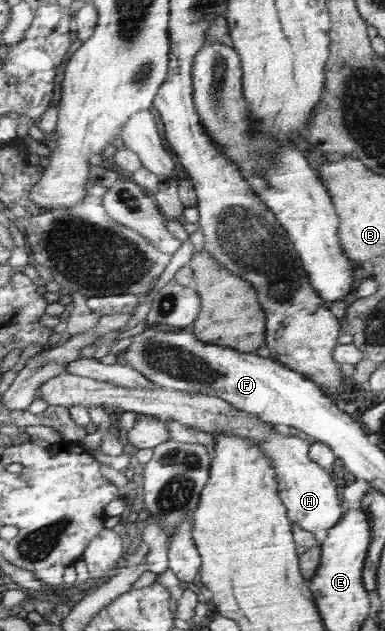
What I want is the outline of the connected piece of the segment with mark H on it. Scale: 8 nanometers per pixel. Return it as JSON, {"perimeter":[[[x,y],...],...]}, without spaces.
{"perimeter":[[[64,373],[56,378],[51,378],[48,382],[45,382],[39,390],[38,398],[47,402],[49,406],[66,406],[70,408],[72,406],[100,406],[104,410],[113,413],[122,412],[134,412],[141,415],[149,415],[164,422],[182,422],[190,428],[196,428],[196,430],[202,430],[202,432],[208,432],[218,436],[218,434],[234,434],[234,436],[240,436],[244,440],[252,440],[254,444],[258,444],[262,450],[264,450],[266,456],[270,457],[272,464],[274,464],[274,470],[277,473],[278,491],[281,493],[282,500],[287,506],[289,517],[293,520],[294,524],[304,528],[311,534],[318,534],[322,530],[327,532],[336,524],[340,523],[344,513],[344,501],[340,498],[340,492],[338,492],[338,481],[331,475],[331,472],[322,468],[316,461],[312,460],[309,456],[310,448],[312,445],[308,439],[302,440],[300,436],[296,436],[294,431],[286,430],[278,426],[270,424],[262,420],[256,414],[244,412],[241,409],[234,408],[234,405],[230,402],[210,396],[196,393],[194,395],[186,391],[172,391],[170,389],[157,386],[150,390],[149,388],[141,388],[136,390],[135,388],[124,388],[122,386],[116,386],[109,382],[102,382],[101,380],[94,380],[93,378],[86,378],[85,376],[76,376],[75,374]]]}

